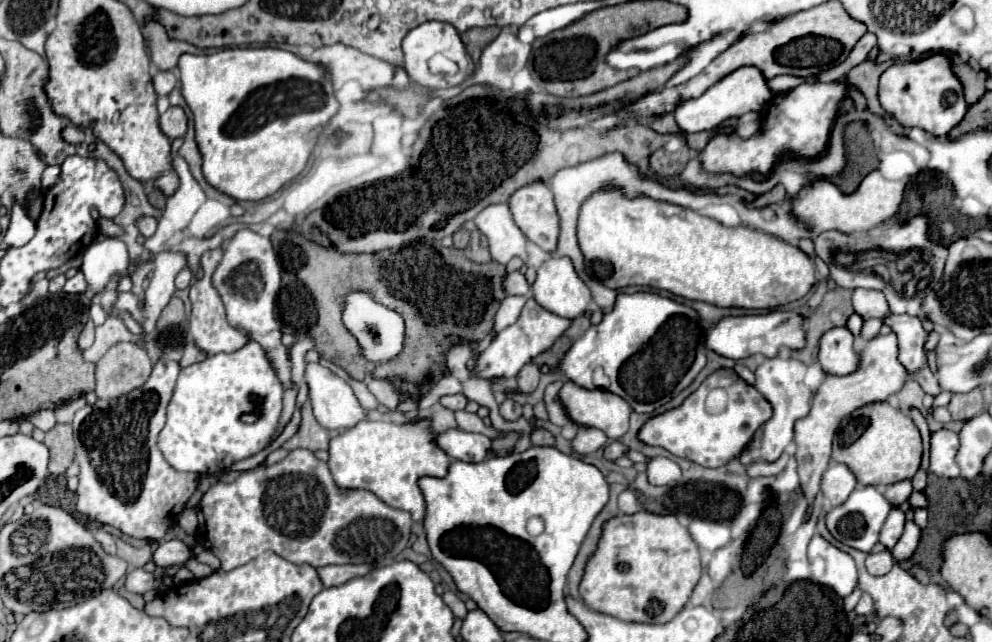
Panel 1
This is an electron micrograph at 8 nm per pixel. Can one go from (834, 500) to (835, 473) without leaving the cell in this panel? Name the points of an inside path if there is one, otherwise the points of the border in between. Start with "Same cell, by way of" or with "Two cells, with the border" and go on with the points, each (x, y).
Same cell, by way of (830, 487)

